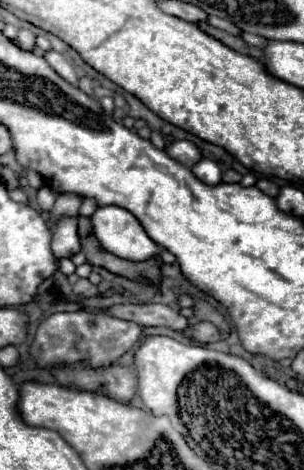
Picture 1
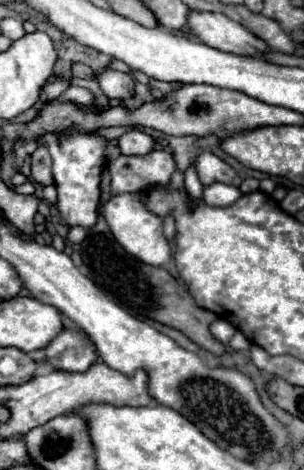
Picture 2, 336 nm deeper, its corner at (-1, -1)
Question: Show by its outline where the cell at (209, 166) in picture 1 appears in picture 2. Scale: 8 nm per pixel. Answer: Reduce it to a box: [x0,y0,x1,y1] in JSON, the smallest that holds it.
[204,184,242,206]

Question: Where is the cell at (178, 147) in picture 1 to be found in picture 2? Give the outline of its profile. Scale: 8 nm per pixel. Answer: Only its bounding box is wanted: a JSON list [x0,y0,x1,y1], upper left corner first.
[194,154,242,188]

